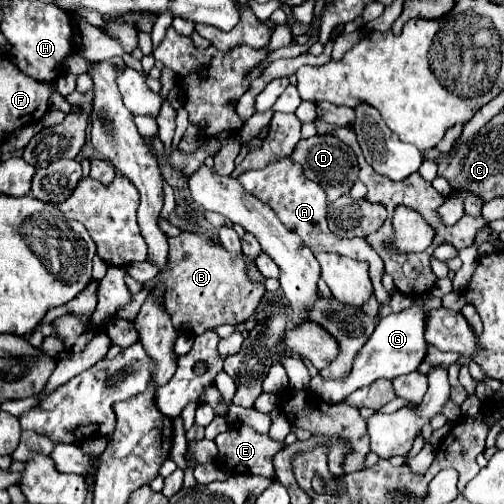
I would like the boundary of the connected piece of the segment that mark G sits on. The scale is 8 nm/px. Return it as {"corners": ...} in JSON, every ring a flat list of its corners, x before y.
{"corners":[[421,297,413,301,413,305,401,313,391,313,387,317,381,317,375,333,369,337,369,341,361,347,357,353,353,367,347,375,341,379,323,379,321,375,311,379,311,391,323,399,325,403,343,403,353,391,371,385,377,379,395,379,399,375,407,375,419,367,419,361,423,361,423,353,427,349,427,343,423,339,423,317,425,311,419,305]]}

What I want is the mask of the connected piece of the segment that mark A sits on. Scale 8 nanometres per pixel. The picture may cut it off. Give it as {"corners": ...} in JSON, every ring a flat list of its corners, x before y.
{"corners":[[287,157,285,161,277,161,277,165,265,167,261,171,247,171,243,175,239,175,239,183,255,197,259,197,263,203,271,205,271,209,277,213,277,217,283,221,283,225,287,225,293,233,297,233,303,243,313,249,313,253,319,251,331,251,331,253,339,253,339,255,347,255,353,257,357,261,367,261,369,263,369,277,373,283,373,291,379,299,379,303,385,303,389,293,383,289,381,277,385,273,383,269,383,259,369,247,369,243,365,239,341,239,337,235,333,235,327,227,327,199,325,193,319,185,305,181,303,171]]}

